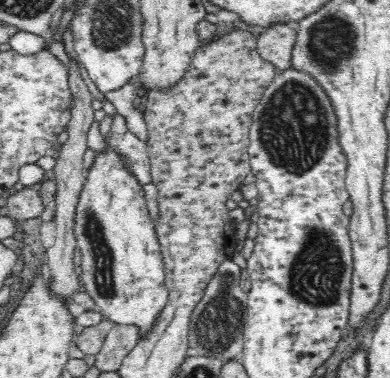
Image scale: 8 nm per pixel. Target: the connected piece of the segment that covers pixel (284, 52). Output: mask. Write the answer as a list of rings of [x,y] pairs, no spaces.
[[[287,23],[269,25],[256,41],[256,51],[265,61],[272,62],[277,72],[292,67],[296,32]]]

